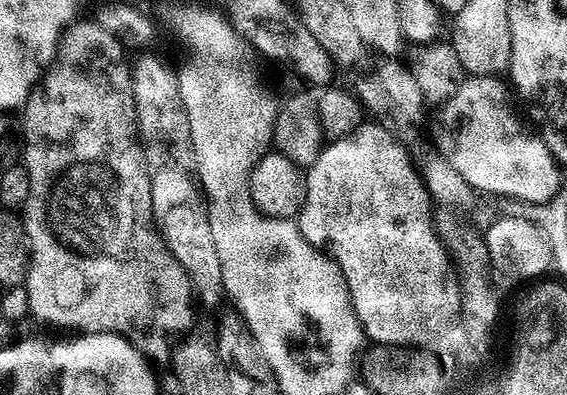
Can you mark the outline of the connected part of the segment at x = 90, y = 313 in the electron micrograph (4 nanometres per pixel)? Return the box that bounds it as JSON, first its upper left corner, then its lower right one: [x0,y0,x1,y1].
[20,19,193,358]

